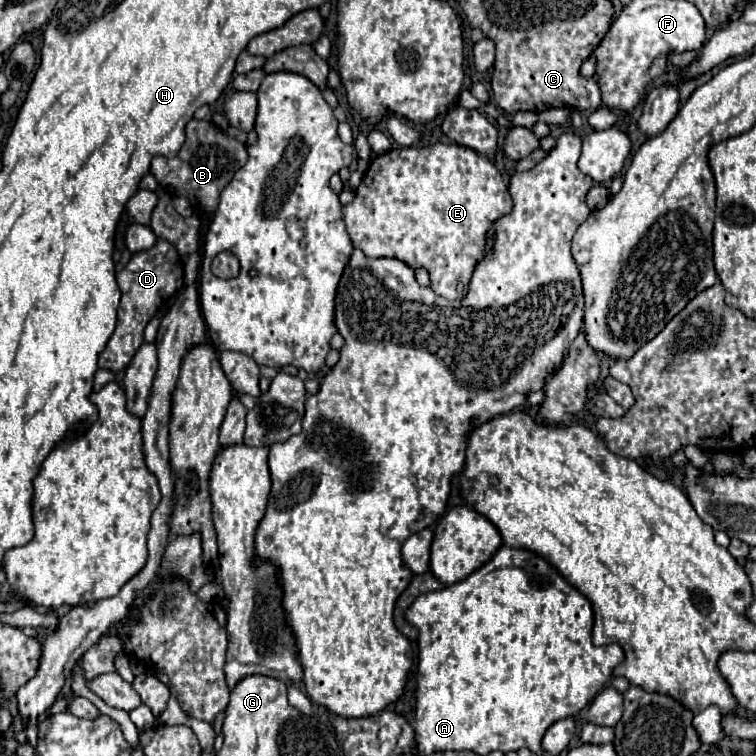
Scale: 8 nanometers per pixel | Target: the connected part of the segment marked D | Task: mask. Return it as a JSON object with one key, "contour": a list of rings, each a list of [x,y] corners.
{"contour":[[[159,238],[151,250],[137,252],[131,258],[131,262],[117,274],[117,284],[121,288],[117,328],[99,356],[99,368],[109,368],[113,372],[119,372],[129,364],[133,350],[137,350],[137,346],[141,346],[143,342],[143,330],[151,316],[159,310],[165,298],[171,298],[183,286],[183,262],[177,250],[173,250],[169,242]]]}

